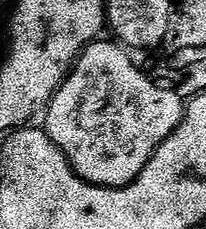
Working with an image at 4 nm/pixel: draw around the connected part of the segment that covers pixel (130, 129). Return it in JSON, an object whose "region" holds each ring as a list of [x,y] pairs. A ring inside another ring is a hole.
{"region":[[[120,62],[120,70],[112,70],[112,80],[114,80],[114,86],[122,86],[122,88],[114,88],[110,92],[112,104],[110,104],[110,110],[104,114],[104,118],[106,118],[104,126],[102,126],[104,130],[78,130],[74,126],[74,122],[76,122],[74,92],[80,86],[80,82],[76,82],[76,80],[72,80],[72,84],[68,84],[64,91],[61,91],[60,97],[56,99],[56,104],[53,107],[52,118],[42,124],[51,136],[53,143],[60,147],[66,156],[70,156],[70,164],[78,168],[77,176],[86,180],[91,186],[103,186],[105,188],[119,188],[126,181],[132,180],[133,175],[137,175],[137,171],[141,171],[146,160],[150,160],[150,154],[154,152],[160,138],[164,138],[171,129],[180,125],[180,112],[176,112],[176,104],[152,104],[154,102],[152,100],[152,88],[142,88],[140,76],[130,72],[128,68],[124,68],[122,62]]]}

